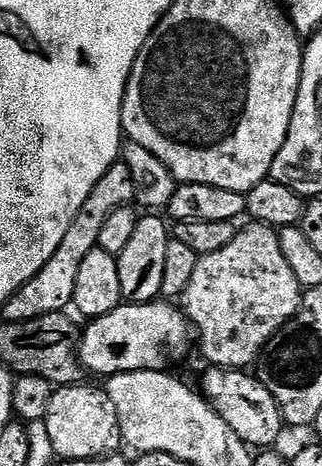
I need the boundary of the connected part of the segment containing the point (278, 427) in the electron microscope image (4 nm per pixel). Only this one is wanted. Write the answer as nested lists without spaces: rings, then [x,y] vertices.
[[[208,366],[203,375],[202,394],[233,433],[244,443],[255,449],[271,449],[276,445],[279,434],[285,431],[283,414],[263,380],[243,369],[224,369]]]

